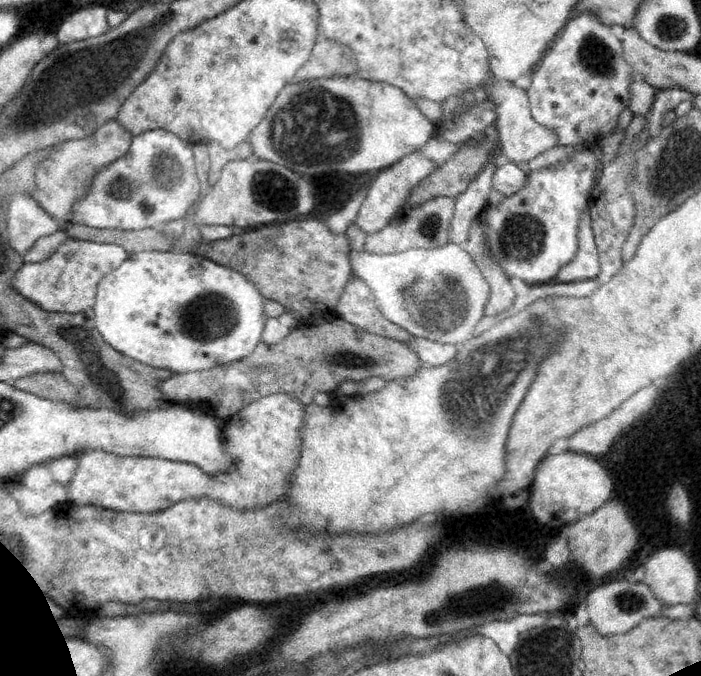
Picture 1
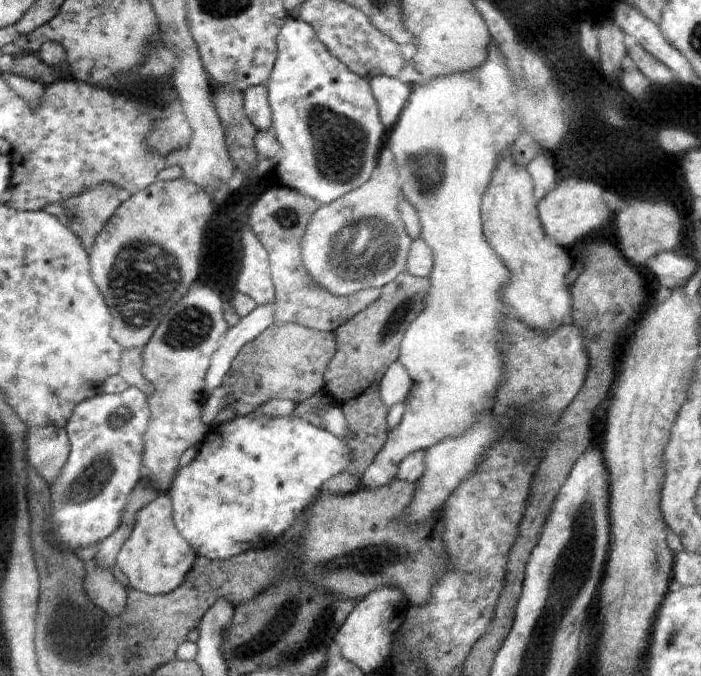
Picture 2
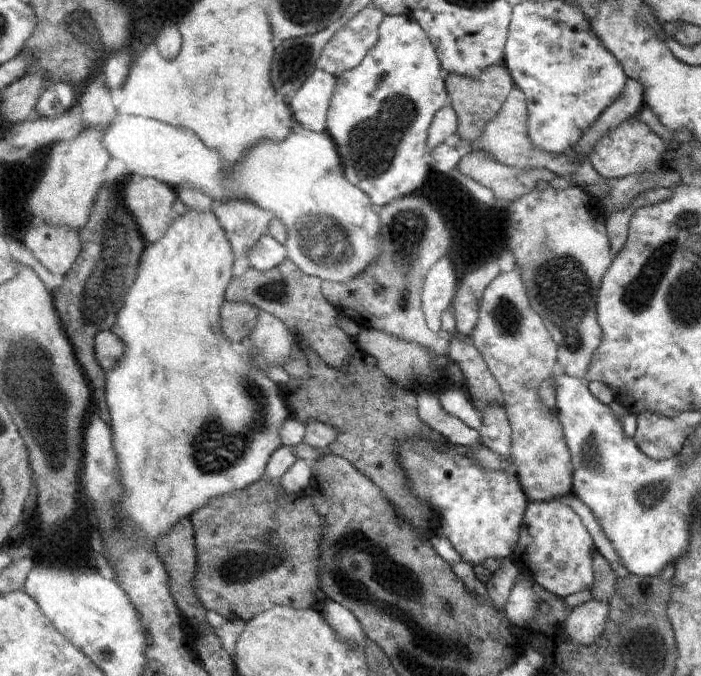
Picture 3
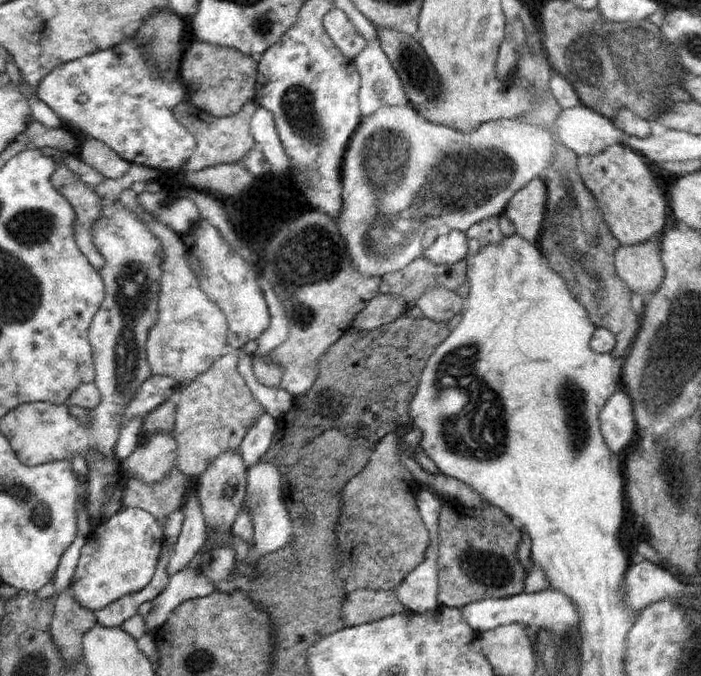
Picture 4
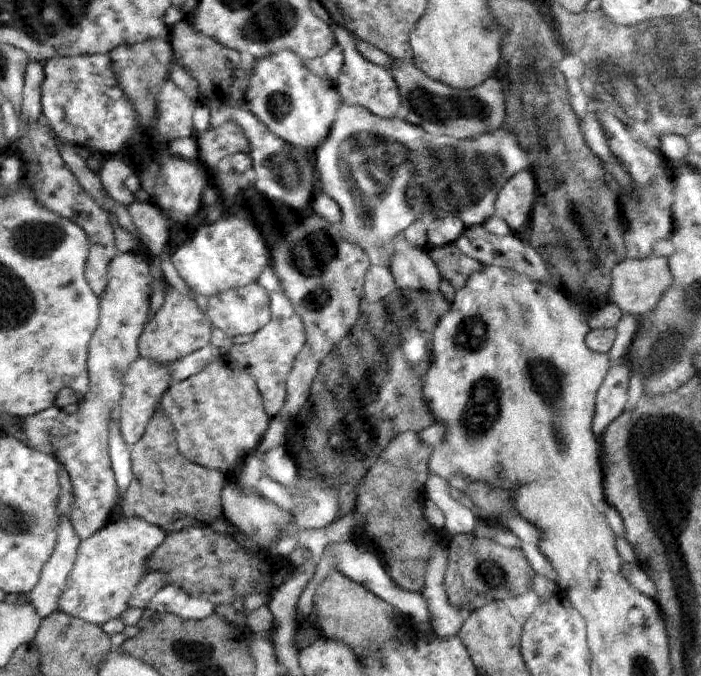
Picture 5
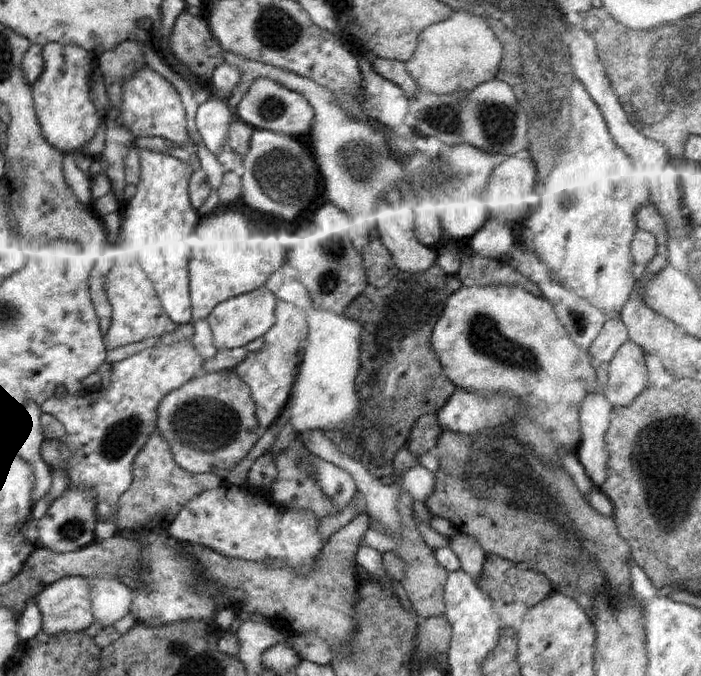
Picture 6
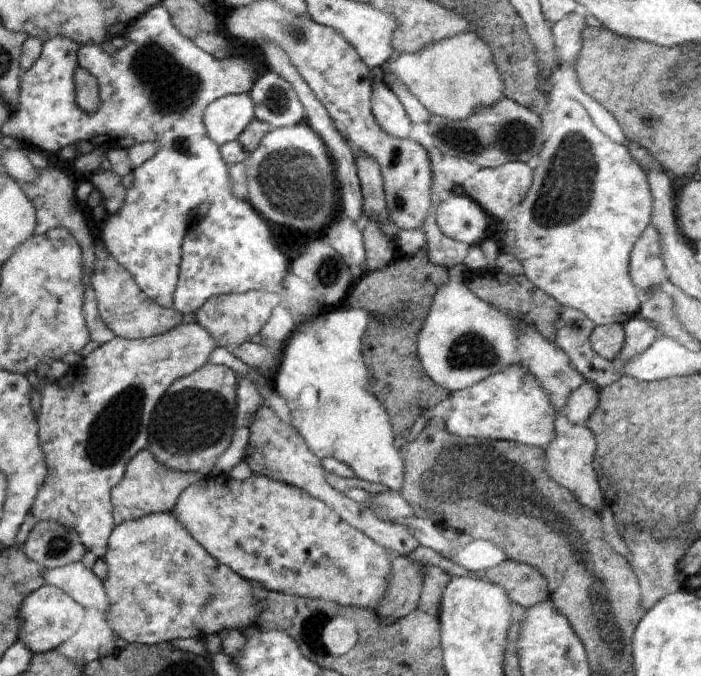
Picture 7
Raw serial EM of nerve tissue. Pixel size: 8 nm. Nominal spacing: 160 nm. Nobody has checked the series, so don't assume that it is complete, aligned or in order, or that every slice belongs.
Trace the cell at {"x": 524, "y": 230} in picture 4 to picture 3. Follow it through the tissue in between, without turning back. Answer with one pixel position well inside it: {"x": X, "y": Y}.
{"x": 149, "y": 202}

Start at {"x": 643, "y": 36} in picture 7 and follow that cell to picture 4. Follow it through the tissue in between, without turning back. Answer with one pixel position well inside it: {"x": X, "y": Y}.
{"x": 615, "y": 2}

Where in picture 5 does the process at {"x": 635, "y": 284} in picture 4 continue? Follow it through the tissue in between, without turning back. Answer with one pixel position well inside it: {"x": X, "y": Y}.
{"x": 637, "y": 284}

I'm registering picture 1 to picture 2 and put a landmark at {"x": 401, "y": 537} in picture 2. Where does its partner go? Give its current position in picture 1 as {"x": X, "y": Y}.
{"x": 195, "y": 463}

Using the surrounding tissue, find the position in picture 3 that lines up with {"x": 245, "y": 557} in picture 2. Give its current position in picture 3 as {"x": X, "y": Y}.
{"x": 455, "y": 557}

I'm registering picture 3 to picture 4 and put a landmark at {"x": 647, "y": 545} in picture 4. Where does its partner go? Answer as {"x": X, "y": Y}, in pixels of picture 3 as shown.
{"x": 49, "y": 542}

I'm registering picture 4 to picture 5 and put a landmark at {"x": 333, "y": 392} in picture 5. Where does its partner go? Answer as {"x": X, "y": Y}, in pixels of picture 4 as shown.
{"x": 332, "y": 398}

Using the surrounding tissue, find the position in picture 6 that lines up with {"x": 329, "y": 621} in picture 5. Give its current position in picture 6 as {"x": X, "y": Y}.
{"x": 332, "y": 628}

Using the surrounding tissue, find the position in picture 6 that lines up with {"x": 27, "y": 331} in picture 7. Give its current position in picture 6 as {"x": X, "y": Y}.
{"x": 33, "y": 341}

